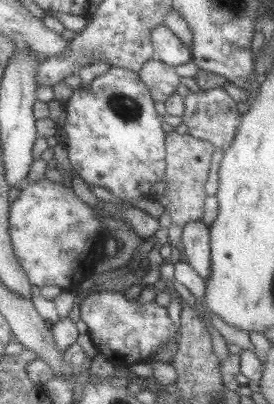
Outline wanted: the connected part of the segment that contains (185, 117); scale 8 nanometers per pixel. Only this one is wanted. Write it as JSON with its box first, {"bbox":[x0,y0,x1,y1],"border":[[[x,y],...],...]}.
{"bbox":[182,87,240,196],"border":[[[222,87],[211,88],[205,91],[195,89],[194,92],[183,96],[184,112],[182,113],[182,123],[186,125],[188,135],[211,142],[214,148],[209,173],[205,182],[205,193],[208,196],[215,196],[217,193],[218,167],[222,160],[223,152],[230,146],[236,129],[240,125],[240,114],[238,114],[236,109],[236,103]]]}

